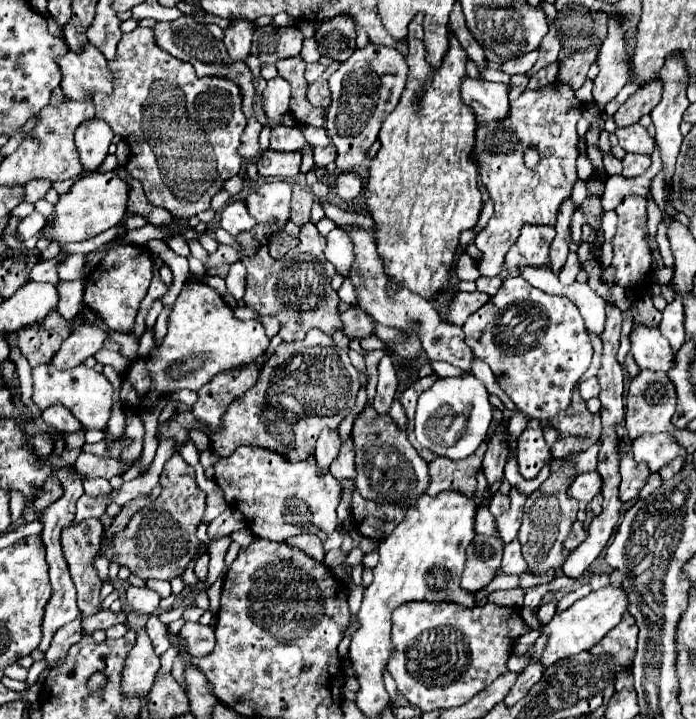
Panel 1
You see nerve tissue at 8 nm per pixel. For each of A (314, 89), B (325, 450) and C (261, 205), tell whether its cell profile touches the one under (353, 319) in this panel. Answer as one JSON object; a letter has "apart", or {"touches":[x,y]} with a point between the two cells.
{"A":"apart","B":"apart","C":"apart"}

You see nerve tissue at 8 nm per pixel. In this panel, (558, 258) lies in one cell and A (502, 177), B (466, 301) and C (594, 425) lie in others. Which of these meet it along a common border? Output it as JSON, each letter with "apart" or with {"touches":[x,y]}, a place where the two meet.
{"A":{"touches":[559,211]},"B":"apart","C":"apart"}

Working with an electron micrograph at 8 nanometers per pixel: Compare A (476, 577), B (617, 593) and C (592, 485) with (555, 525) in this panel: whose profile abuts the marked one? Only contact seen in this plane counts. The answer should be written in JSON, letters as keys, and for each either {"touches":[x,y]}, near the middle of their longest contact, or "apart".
{"A":"apart","B":"apart","C":{"touches":[568,489]}}

